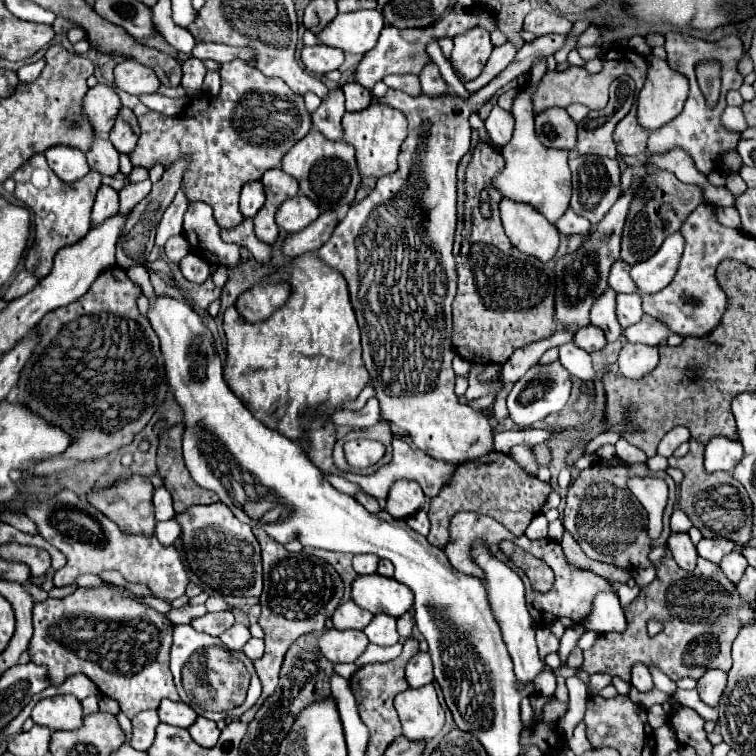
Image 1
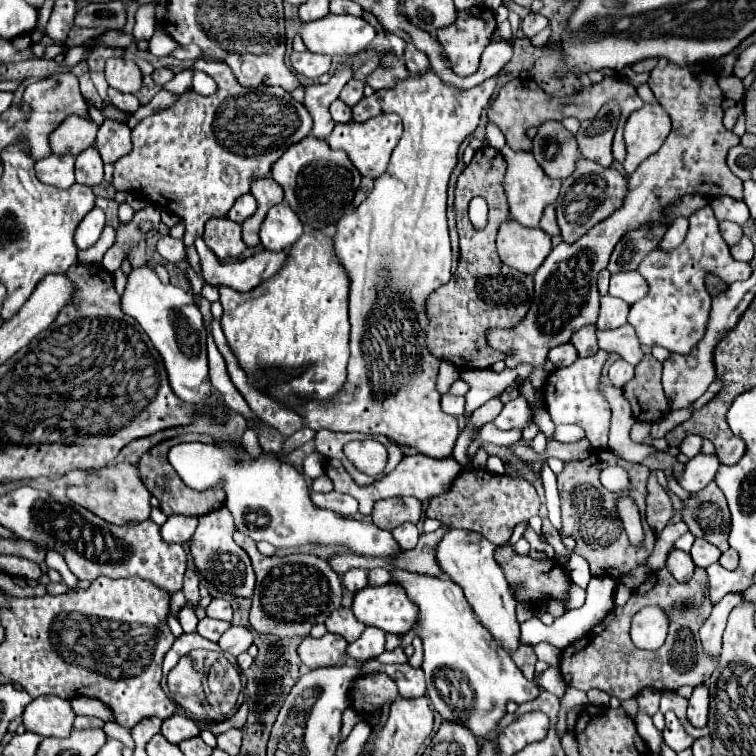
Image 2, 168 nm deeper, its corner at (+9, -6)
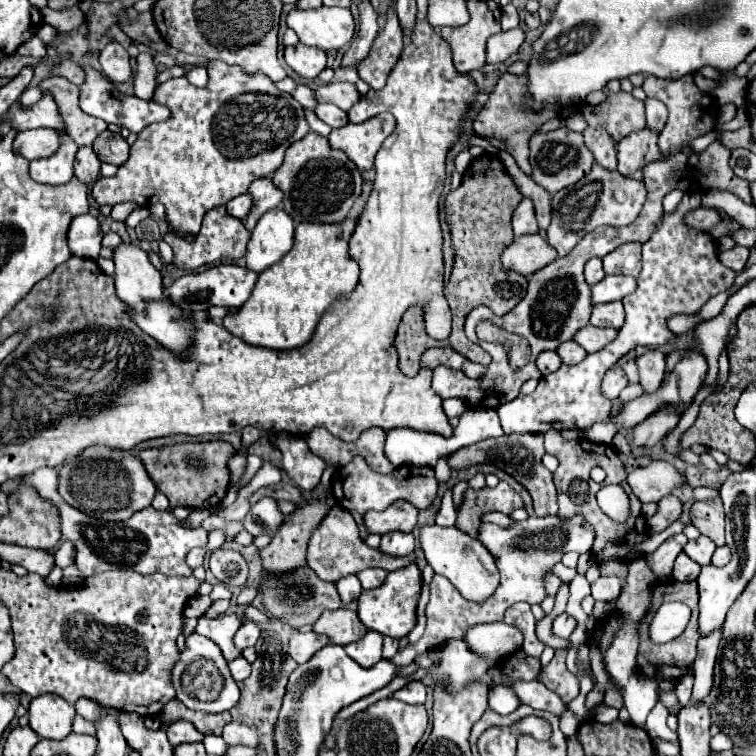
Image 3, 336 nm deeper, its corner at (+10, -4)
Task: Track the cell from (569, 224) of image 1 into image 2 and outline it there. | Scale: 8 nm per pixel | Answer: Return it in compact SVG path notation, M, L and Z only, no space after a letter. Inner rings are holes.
M554 204L544 208L542 220L540 220L540 228L550 236L558 236L558 222L556 222L556 214L554 214Z

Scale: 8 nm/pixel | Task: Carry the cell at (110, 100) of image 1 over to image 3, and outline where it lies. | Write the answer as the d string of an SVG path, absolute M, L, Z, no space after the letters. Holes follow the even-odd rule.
M35 128L19 132L13 150L17 154L23 154L27 160L37 158L49 158L57 148L61 146L61 132L53 132L53 128Z

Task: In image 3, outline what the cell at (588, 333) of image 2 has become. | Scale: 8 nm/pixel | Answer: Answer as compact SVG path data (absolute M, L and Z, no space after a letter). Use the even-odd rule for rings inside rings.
M569 340L569 342L561 344L561 346L557 348L557 354L561 356L563 364L579 364L579 362L585 360L585 356L587 356L585 348L581 348L575 340Z

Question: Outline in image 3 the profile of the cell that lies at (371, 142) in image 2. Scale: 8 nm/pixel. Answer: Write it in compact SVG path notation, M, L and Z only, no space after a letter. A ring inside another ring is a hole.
M383 112L361 124L347 124L337 130L331 130L329 144L331 148L343 150L359 170L371 170L377 150L381 148L385 138L393 134L393 130L393 114Z

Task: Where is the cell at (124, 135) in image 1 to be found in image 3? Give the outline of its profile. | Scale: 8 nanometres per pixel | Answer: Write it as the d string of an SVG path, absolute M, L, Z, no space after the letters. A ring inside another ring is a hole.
M101 132L101 136L97 136L97 140L93 142L93 150L97 152L101 162L109 162L109 164L123 164L129 156L129 144L127 140L117 134L117 132Z

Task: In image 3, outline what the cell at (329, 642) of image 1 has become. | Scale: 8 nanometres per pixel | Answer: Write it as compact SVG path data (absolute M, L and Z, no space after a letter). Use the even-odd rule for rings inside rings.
M295 632L289 640L289 654L293 656L295 662L305 664L315 652L319 652L321 648L325 648L329 644L331 644L329 636L321 636L315 632L307 632L307 634Z

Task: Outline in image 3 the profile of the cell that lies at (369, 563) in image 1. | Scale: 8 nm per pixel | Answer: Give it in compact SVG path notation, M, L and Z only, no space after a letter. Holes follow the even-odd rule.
M349 574L349 576L341 578L335 586L337 586L337 592L339 592L343 604L347 604L347 602L351 602L351 600L357 600L359 594L361 594L361 590L363 590L363 588L361 588L361 582L357 580L355 574Z

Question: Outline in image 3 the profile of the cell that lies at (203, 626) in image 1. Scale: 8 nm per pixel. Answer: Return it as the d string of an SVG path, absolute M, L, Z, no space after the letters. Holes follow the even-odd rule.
M221 614L217 618L207 618L201 616L199 624L197 624L197 632L211 638L213 642L219 644L223 656L227 662L231 662L233 658L237 658L241 654L241 650L237 650L233 646L233 636L241 626L241 618L237 614Z

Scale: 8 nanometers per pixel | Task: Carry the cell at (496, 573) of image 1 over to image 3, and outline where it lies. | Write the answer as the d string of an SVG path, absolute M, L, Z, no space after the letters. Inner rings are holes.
M433 524L433 526L421 528L421 546L423 546L425 558L427 558L429 566L435 570L435 574L445 576L461 592L463 598L481 604L489 596L493 596L493 592L497 590L499 572L497 572L493 554L477 538L471 538L469 534L461 532L455 526L441 528L441 526Z

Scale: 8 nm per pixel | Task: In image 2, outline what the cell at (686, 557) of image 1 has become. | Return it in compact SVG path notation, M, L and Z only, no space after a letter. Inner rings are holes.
M672 550L668 554L668 560L666 560L666 568L670 570L670 574L678 580L678 582L686 582L692 578L696 566L690 558L688 552L682 552L682 550Z

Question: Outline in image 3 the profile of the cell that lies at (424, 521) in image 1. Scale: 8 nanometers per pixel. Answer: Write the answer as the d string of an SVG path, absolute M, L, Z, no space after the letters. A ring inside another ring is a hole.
M387 532L381 538L379 548L391 556L407 556L415 548L415 538L413 534L407 534L407 532Z

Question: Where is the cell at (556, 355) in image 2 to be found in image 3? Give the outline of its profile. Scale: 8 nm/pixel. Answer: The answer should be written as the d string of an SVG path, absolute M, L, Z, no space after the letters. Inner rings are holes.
M547 350L547 352L541 352L541 354L537 356L537 368L541 370L543 376L559 370L559 366L561 366L561 358L557 356L555 350Z

